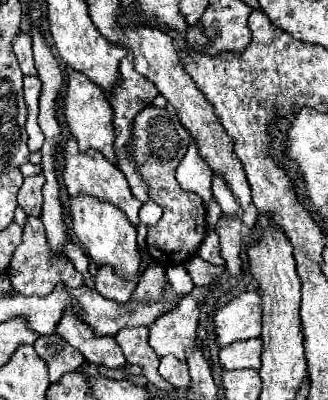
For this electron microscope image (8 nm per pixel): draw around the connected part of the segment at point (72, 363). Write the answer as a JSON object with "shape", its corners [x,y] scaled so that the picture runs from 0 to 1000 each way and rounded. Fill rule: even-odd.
{"shape":[[[174,835],[119,840],[113,855],[101,860],[101,870],[113,875],[119,895],[131,895],[143,905],[155,955],[174,955],[204,930],[229,930],[259,905],[259,895],[247,885],[235,885],[235,875],[223,875],[223,865],[210,865]]]}

